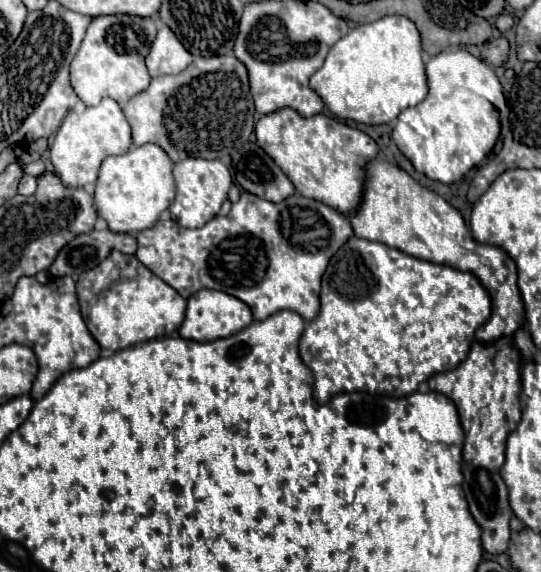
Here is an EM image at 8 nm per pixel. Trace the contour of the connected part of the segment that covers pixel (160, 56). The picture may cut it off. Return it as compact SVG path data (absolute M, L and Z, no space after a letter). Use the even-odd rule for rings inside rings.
M162 27L150 47L150 53L146 57L146 67L152 77L158 75L174 75L182 73L186 65L190 65L192 55L184 49L184 45L176 39L170 27Z

